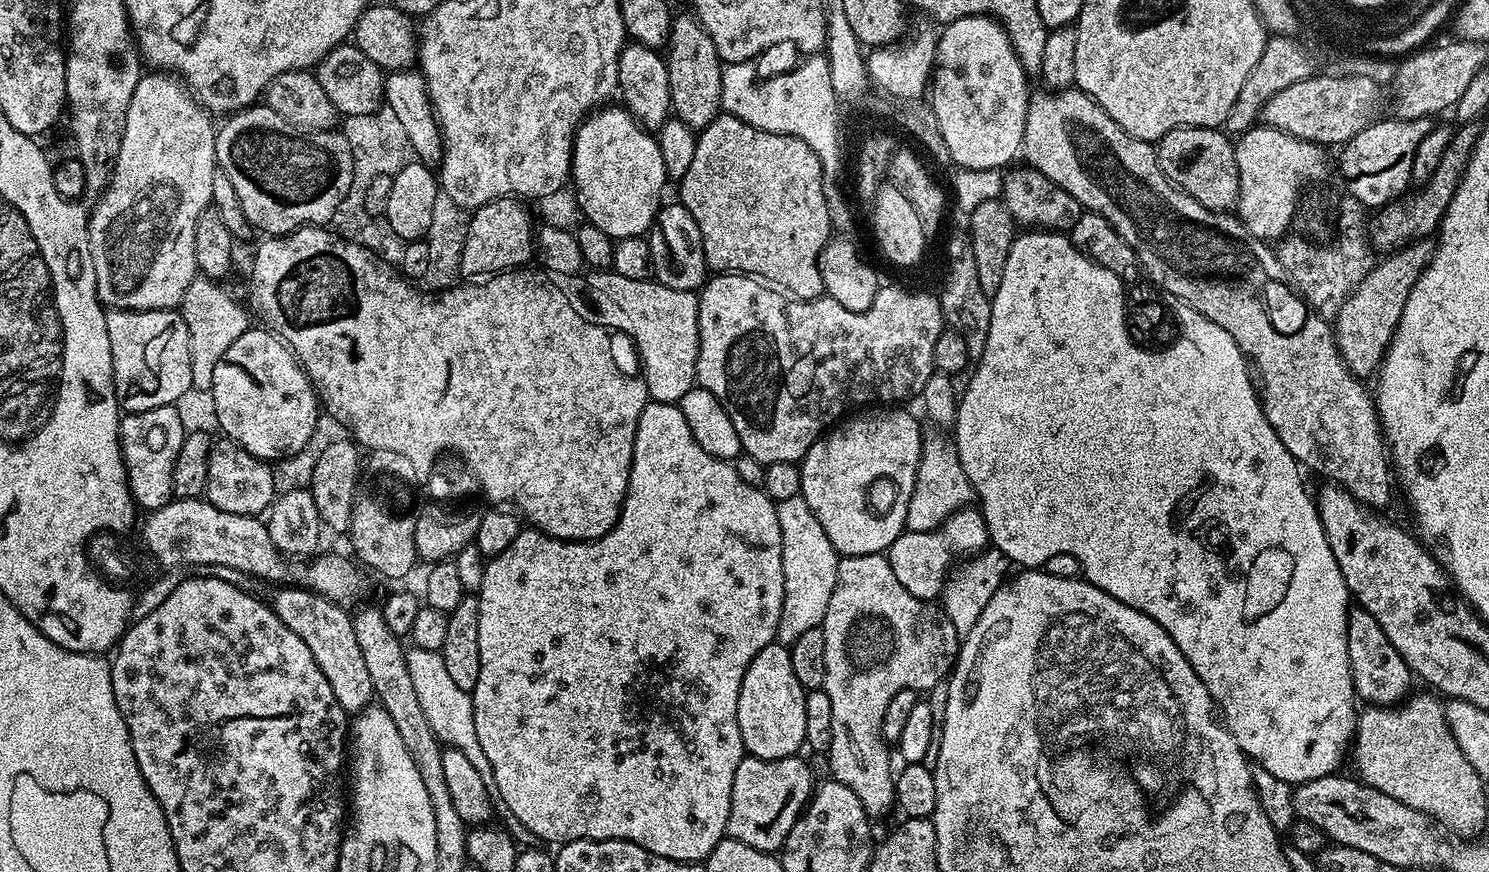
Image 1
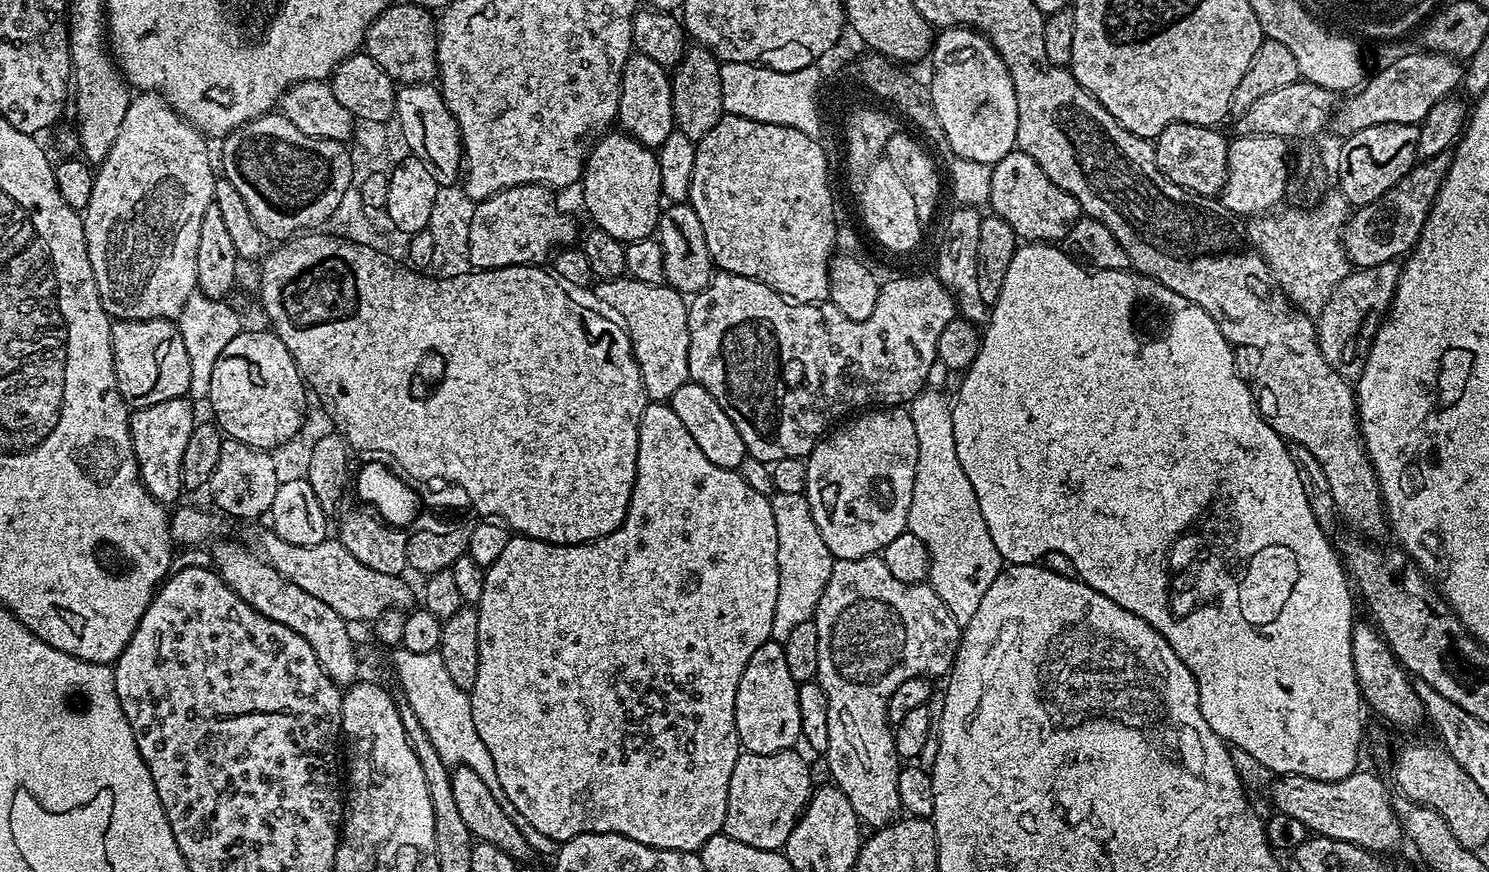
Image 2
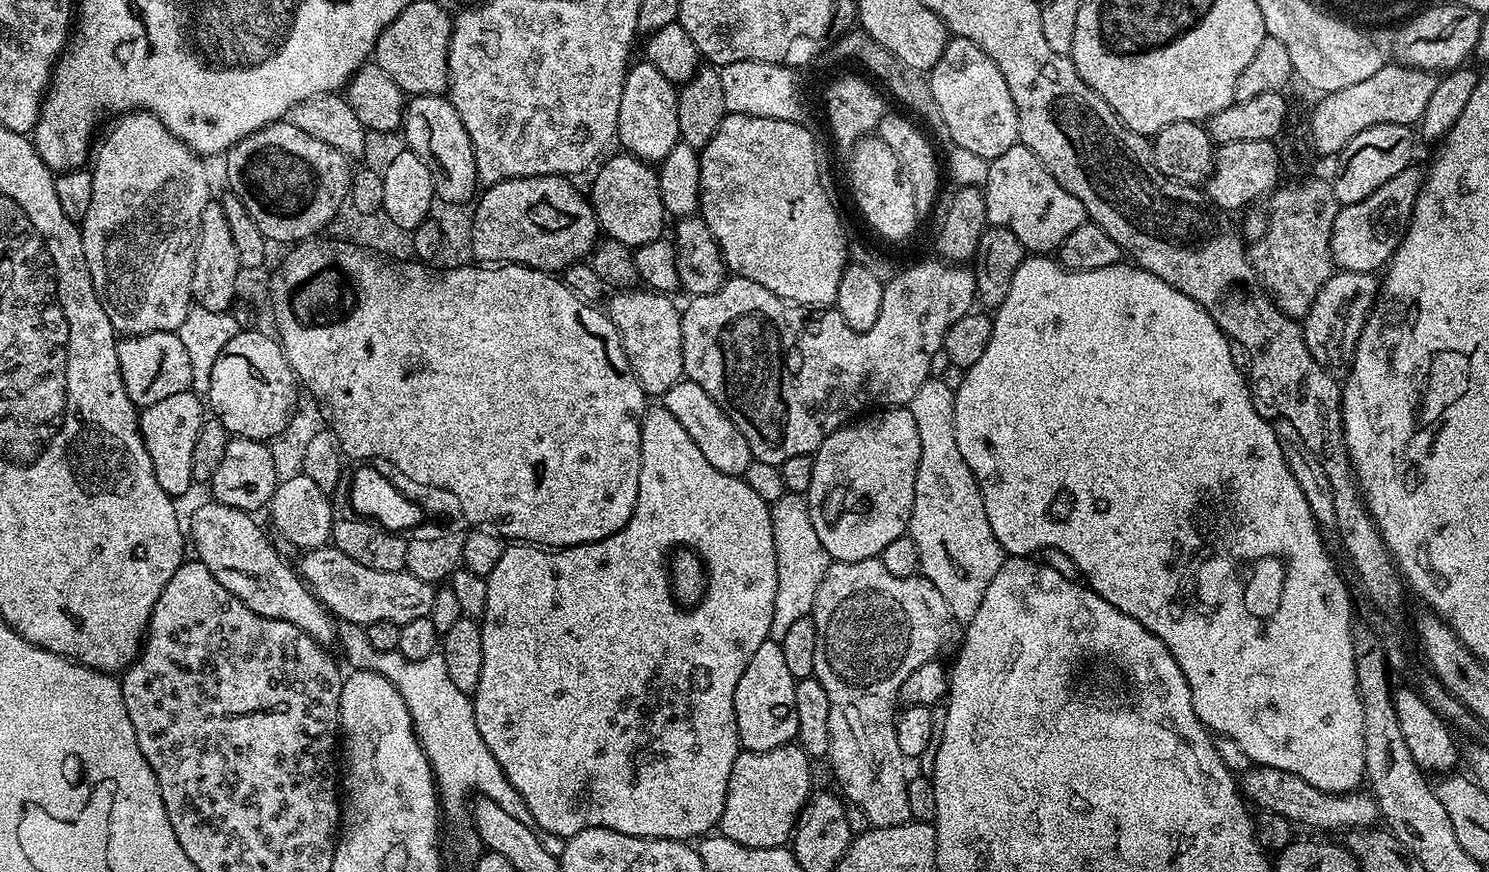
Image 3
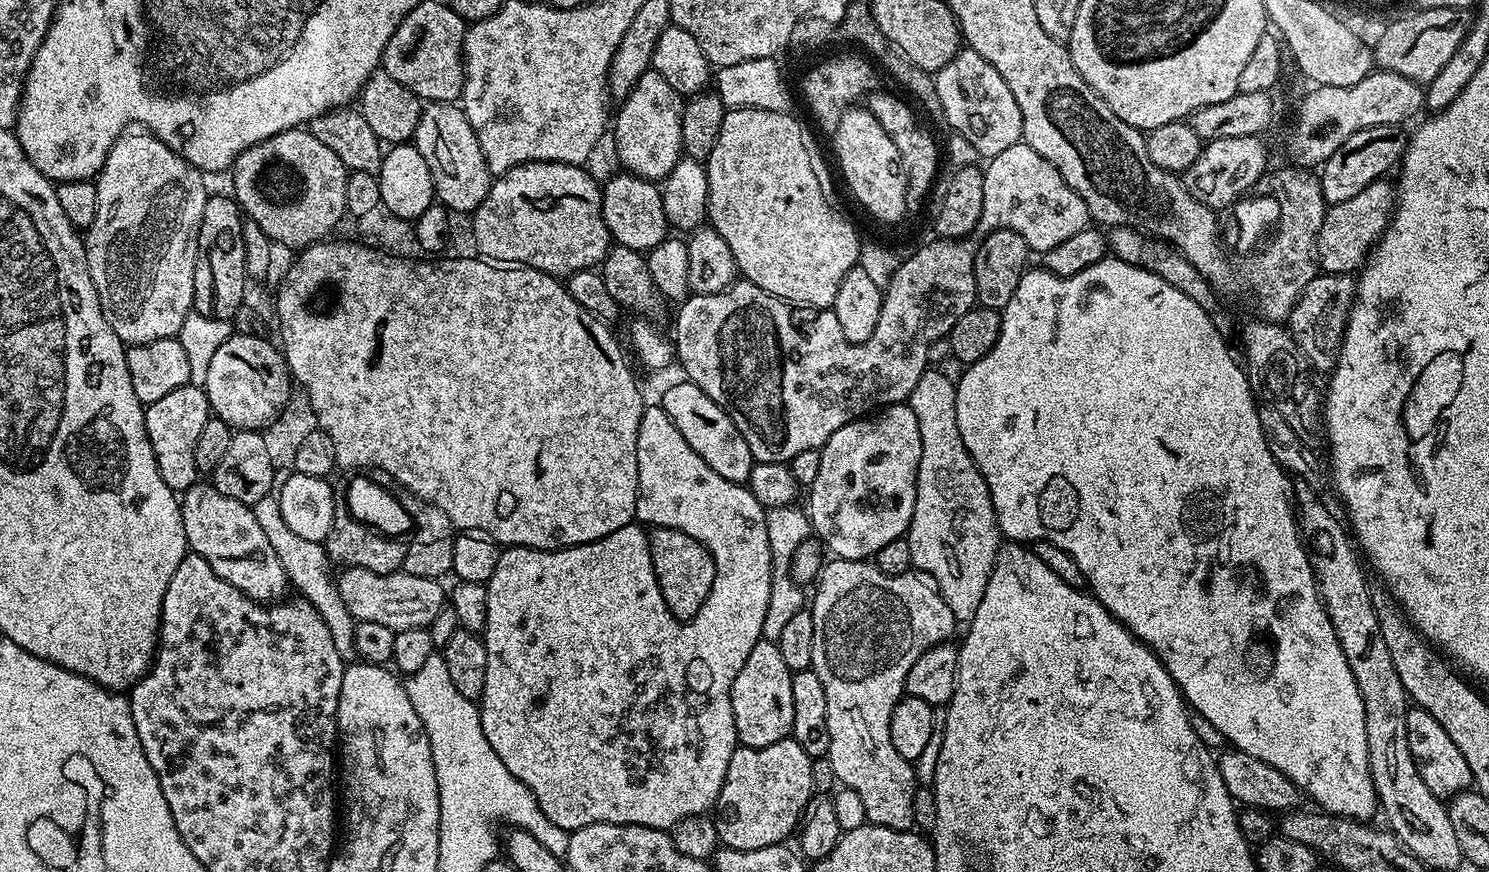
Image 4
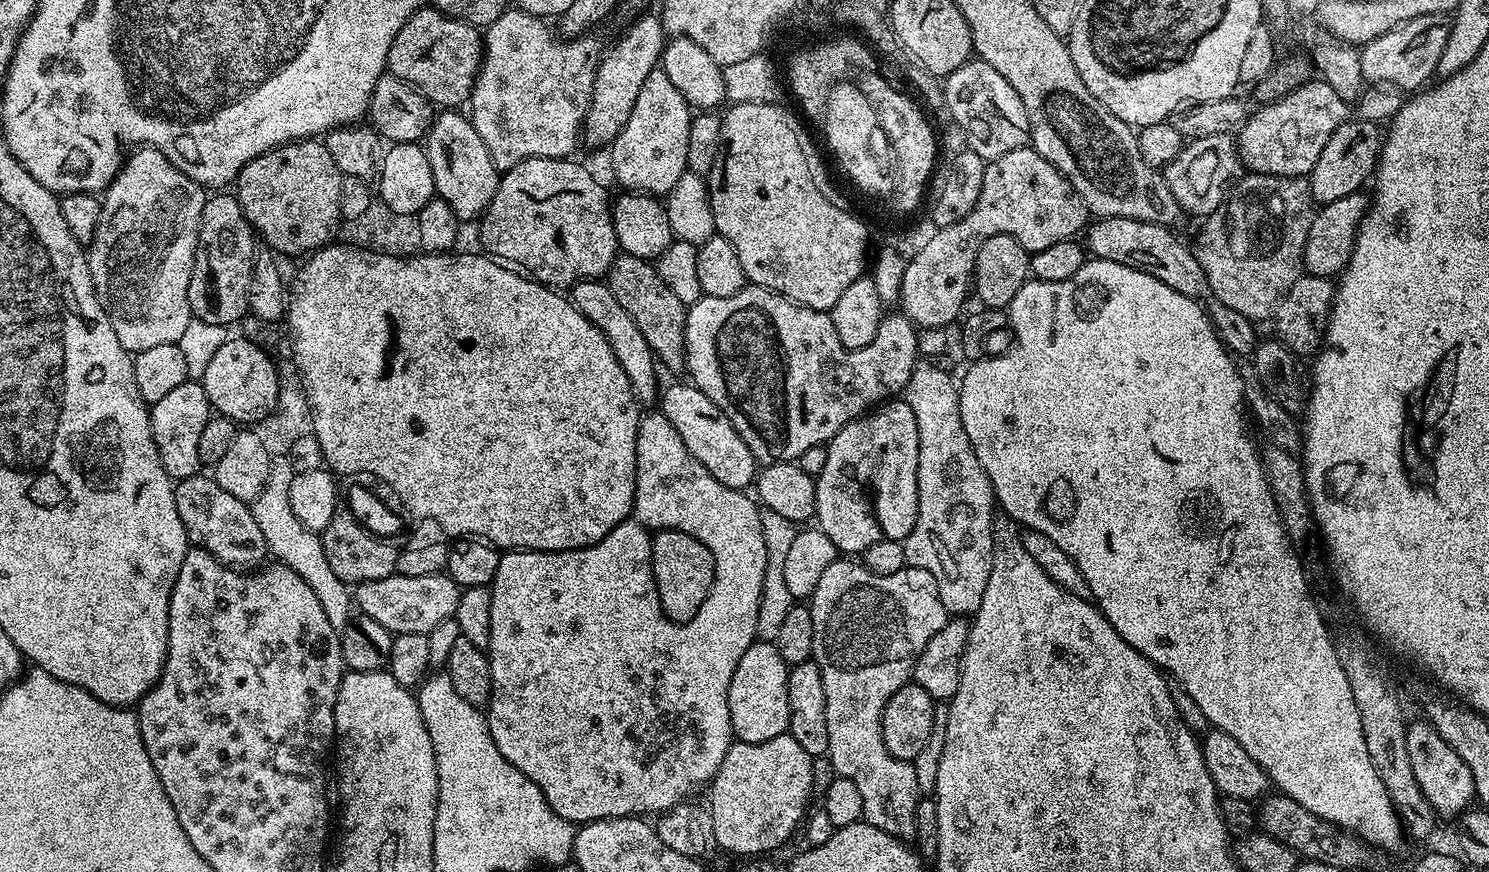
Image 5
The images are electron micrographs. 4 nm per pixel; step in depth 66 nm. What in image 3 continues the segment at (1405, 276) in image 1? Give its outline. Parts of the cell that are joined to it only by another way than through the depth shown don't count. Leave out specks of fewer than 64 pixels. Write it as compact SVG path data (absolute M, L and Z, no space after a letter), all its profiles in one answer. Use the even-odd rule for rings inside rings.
M1344 269L1332 273L1300 324L1313 360L1329 370L1345 367L1356 351L1357 340L1378 295L1379 279L1373 273Z

